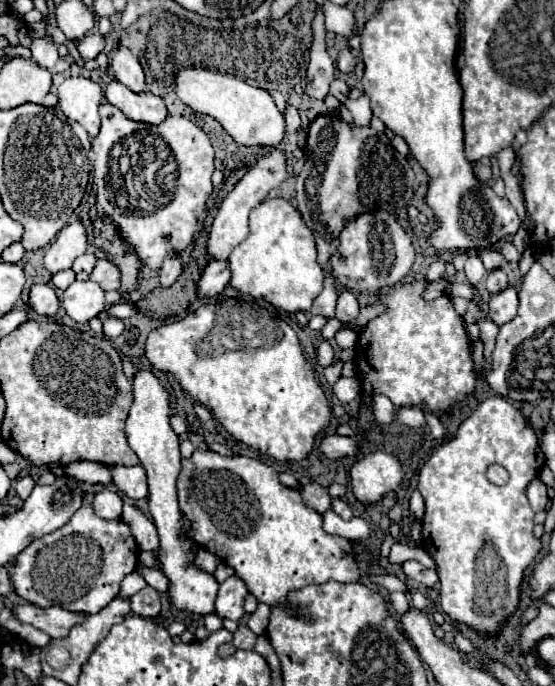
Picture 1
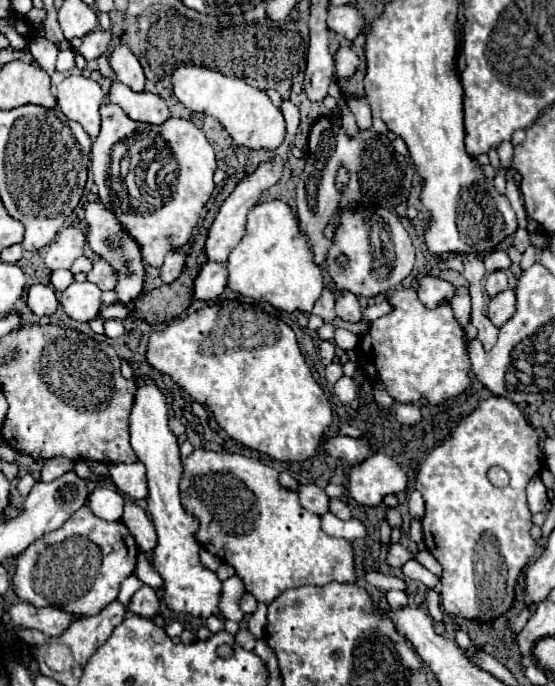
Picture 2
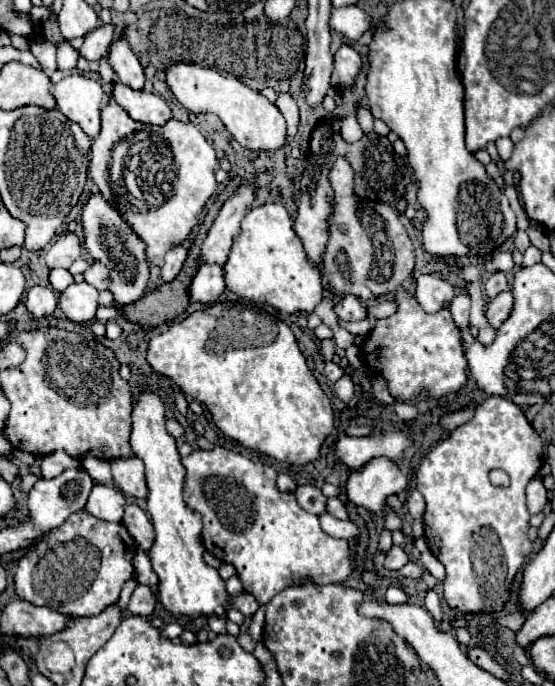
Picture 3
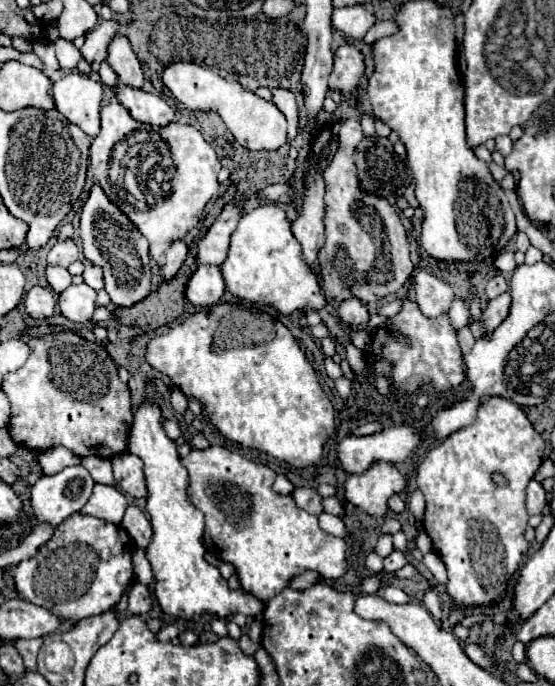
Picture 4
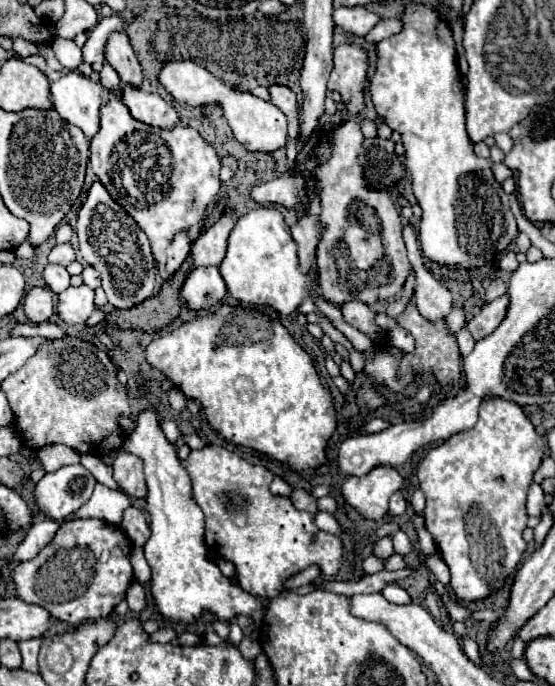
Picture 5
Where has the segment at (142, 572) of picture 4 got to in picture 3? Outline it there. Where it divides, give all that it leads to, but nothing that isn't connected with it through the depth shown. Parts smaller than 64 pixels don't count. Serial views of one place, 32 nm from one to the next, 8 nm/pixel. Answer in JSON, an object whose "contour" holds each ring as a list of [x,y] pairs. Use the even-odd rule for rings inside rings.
{"contour":[[[138,550],[136,556],[134,556],[134,578],[140,584],[146,584],[146,586],[156,586],[158,584],[158,576],[152,570],[152,564],[150,564],[146,552]]]}

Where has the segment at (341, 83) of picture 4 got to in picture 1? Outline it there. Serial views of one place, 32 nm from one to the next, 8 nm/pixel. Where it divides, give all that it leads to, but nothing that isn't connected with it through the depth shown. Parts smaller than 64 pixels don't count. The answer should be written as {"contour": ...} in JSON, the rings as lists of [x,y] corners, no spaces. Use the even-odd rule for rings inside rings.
{"contour":[[[348,48],[340,50],[340,54],[338,54],[338,68],[342,72],[350,72],[354,66],[356,66],[356,58],[352,56],[352,52]]]}

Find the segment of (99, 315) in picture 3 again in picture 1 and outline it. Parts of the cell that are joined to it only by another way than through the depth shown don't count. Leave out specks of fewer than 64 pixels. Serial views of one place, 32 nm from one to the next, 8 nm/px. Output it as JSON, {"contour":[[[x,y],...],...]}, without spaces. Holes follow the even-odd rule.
{"contour":[[[120,302],[120,304],[115,304],[110,308],[110,314],[114,314],[114,316],[118,316],[118,318],[130,318],[130,316],[134,316],[136,314],[136,304],[132,304],[132,302]]]}

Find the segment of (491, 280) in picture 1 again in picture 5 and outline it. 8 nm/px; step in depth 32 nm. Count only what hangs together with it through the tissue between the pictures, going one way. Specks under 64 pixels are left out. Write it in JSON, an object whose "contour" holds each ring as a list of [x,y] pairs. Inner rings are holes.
{"contour":[[[496,278],[496,280],[492,280],[492,282],[490,282],[490,286],[486,288],[486,300],[488,300],[488,302],[492,302],[494,298],[498,298],[498,296],[506,294],[506,290],[508,290],[506,282],[504,282],[502,278]]]}

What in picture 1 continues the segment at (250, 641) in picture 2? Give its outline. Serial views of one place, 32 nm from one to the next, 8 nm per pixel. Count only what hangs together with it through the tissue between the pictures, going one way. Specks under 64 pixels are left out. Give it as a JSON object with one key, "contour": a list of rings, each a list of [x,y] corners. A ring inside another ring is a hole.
{"contour":[[[240,624],[238,630],[234,632],[234,646],[242,650],[252,650],[254,644],[256,644],[256,634],[248,626]]]}

